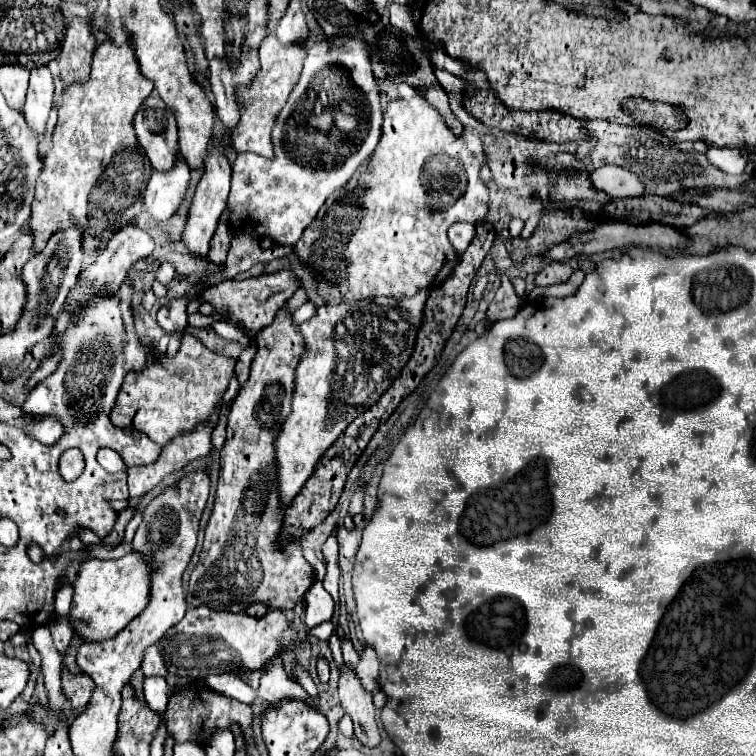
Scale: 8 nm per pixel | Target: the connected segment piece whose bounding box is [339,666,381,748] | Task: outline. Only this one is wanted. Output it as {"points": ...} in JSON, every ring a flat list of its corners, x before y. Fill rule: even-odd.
{"points":[[349,666,341,668,339,676,339,698,345,712,353,718,355,736,363,746,377,746,381,742,381,734,375,722,375,706,373,696,367,692,357,676,357,672]]}

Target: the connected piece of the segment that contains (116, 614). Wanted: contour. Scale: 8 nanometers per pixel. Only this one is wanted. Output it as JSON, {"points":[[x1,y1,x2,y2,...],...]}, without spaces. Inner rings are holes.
{"points":[[129,552,117,560,97,560,91,558,83,562,79,576,73,584,73,610,77,622,69,618,77,636,83,636,89,642,101,642,113,638,123,630,133,618,137,618,151,600,151,574,153,564,145,560,139,552]]}

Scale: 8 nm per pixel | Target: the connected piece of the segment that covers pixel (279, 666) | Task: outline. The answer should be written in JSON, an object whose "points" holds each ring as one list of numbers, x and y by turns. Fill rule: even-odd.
{"points":[[277,654,263,670,261,670,261,686,259,686,259,698,275,704,285,698,303,698,307,700,309,694,287,676,283,668,283,654]]}

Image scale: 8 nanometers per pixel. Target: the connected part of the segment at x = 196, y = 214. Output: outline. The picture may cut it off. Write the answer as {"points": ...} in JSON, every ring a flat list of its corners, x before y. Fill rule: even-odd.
{"points":[[215,140,213,148,211,148,211,154,205,160,205,170,203,170,203,176,201,176,201,180,197,184,197,192,195,192,191,208,189,208,189,220,187,220,187,226,185,226,185,232,183,232,185,246,191,252,199,254,201,258,207,256,209,242,211,242,211,238,215,234,219,216,221,216,223,208,227,206,229,180,231,180,231,164,229,164,229,158,227,158,225,150,227,150,227,144,219,144,219,140]]}

